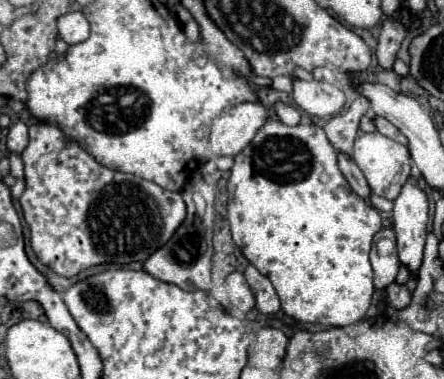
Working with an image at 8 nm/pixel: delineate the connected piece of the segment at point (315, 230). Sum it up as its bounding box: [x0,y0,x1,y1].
[227,119,381,327]

